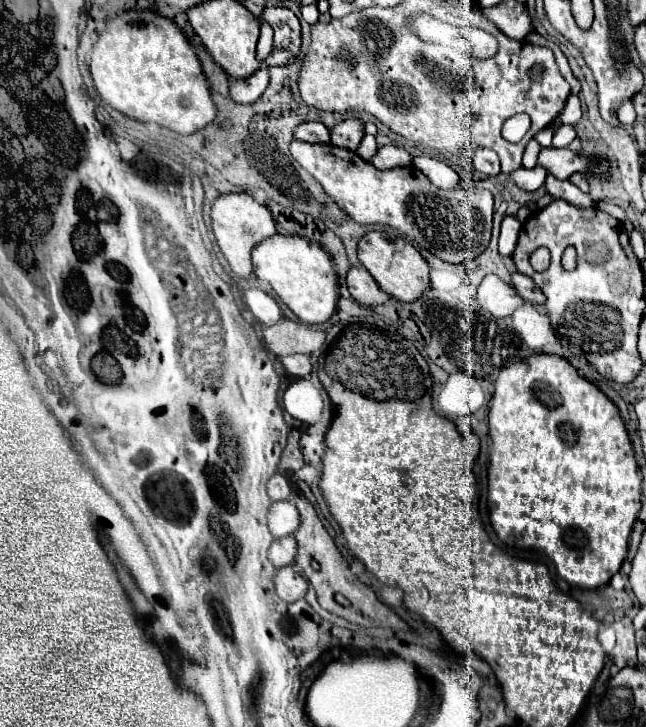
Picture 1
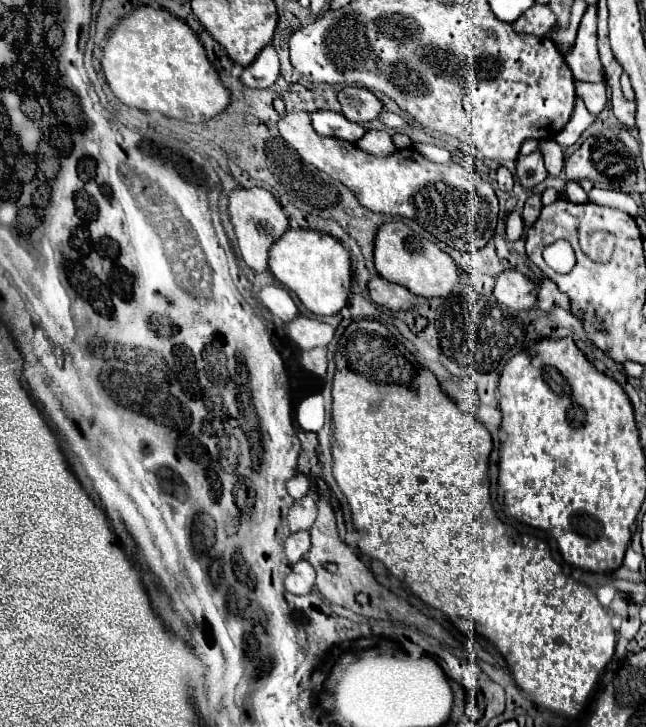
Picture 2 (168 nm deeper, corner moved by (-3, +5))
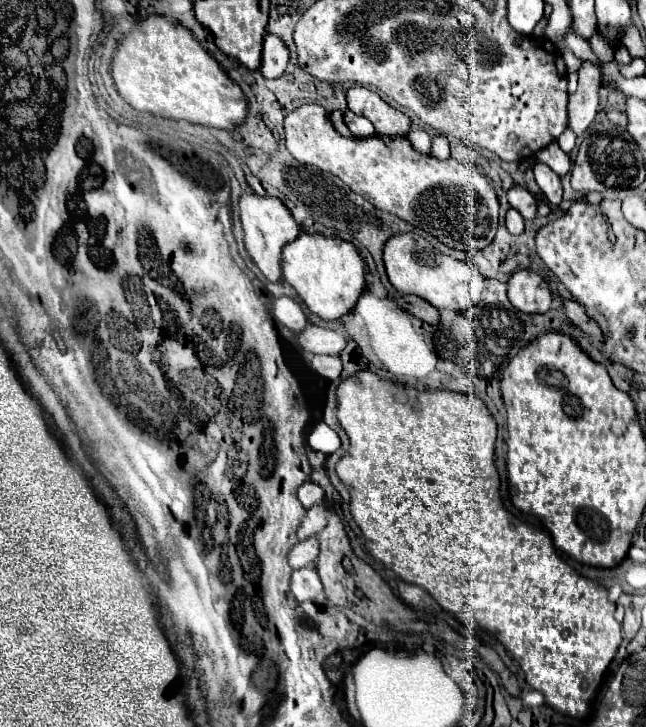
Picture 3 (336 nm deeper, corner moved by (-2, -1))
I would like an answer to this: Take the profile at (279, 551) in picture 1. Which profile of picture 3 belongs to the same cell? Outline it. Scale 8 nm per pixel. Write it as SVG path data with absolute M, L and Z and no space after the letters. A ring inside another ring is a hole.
M314 536L298 542L288 554L288 562L294 570L308 566L308 564L314 564L316 558L318 558L318 540Z

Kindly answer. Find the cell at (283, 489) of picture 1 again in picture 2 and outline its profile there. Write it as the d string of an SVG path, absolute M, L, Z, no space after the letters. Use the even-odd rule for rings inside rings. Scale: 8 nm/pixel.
M297 474L297 476L293 476L293 478L287 482L287 490L289 490L289 494L291 494L295 500L303 498L303 496L309 492L309 486L311 486L311 482L309 482L309 478L303 476L303 474Z

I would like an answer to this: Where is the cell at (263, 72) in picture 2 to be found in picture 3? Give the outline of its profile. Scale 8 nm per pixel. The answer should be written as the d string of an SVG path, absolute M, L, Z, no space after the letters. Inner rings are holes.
M266 34L264 38L264 52L262 52L262 64L260 72L264 78L274 80L284 74L288 66L288 48L284 42L272 34Z

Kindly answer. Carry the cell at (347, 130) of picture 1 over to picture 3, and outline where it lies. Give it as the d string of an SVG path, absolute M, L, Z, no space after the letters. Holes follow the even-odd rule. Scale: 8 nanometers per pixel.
M364 86L350 88L346 92L346 102L348 110L366 116L374 124L378 136L406 136L410 130L410 118L406 114L392 108L376 92Z

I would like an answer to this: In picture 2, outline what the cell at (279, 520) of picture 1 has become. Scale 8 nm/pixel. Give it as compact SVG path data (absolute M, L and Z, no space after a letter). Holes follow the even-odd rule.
M311 490L305 498L297 500L295 506L289 512L291 532L309 530L313 526L313 522L315 522L315 514L317 514L317 492Z

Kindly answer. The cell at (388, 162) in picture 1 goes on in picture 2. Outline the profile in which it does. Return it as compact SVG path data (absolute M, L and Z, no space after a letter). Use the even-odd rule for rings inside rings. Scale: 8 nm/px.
M367 130L365 136L357 142L357 146L369 154L387 156L395 152L395 144L391 142L391 136L383 130Z

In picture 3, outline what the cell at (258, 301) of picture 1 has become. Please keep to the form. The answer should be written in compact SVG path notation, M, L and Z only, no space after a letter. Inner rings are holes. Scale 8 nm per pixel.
M288 296L276 298L272 302L272 316L276 322L290 328L292 332L300 332L306 326L306 316L304 316L302 308L298 306L296 300L292 300Z

